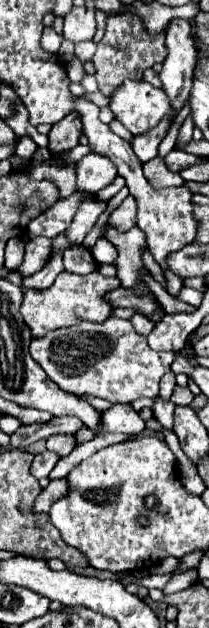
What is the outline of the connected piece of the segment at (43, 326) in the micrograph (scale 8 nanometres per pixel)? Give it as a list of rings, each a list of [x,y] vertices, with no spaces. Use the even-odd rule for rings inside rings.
[[[61,272],[49,288],[45,288],[45,290],[29,290],[27,288],[23,292],[21,314],[25,318],[25,324],[31,328],[33,338],[41,338],[47,332],[57,330],[57,328],[81,324],[83,320],[103,322],[111,314],[111,306],[105,302],[103,294],[109,290],[115,290],[115,288],[119,288],[119,280],[117,278],[105,278],[99,272],[91,272],[87,276]],[[83,304],[87,304],[87,306],[83,306]]]

